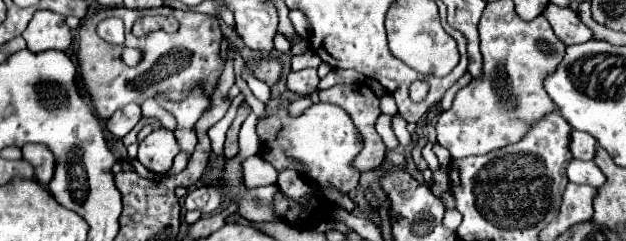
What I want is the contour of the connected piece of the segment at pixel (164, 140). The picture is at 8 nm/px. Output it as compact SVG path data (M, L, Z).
M155 129L151 135L147 135L139 143L139 155L137 159L155 175L165 175L171 165L175 155L179 153L179 145L173 137L171 131L167 129Z

